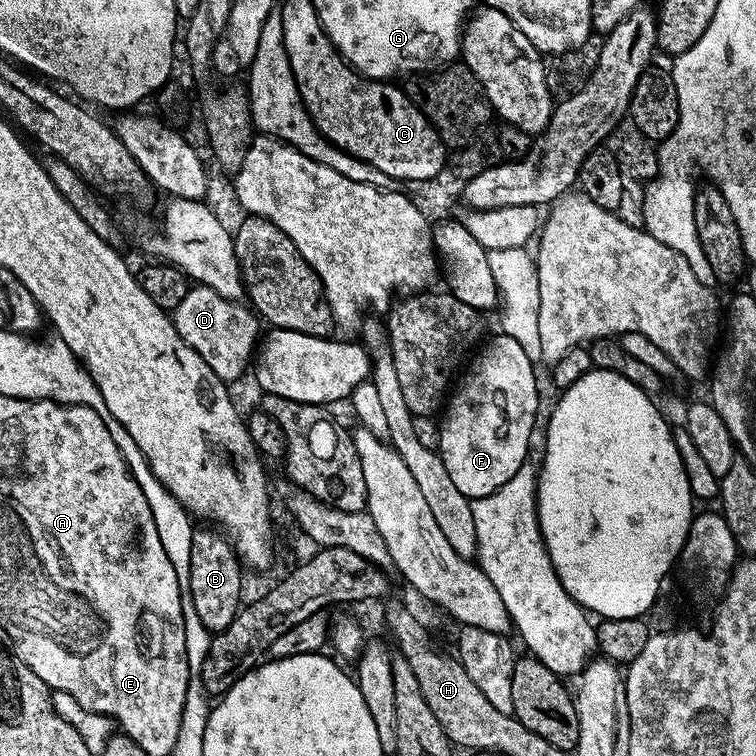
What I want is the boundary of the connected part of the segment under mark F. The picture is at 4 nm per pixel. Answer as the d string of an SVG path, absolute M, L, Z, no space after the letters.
M496 334L486 344L483 345L484 353L473 362L464 385L456 393L451 393L446 404L448 413L440 424L438 451L446 466L446 474L450 474L454 486L458 486L458 490L462 490L462 494L471 501L494 494L498 486L506 486L506 482L518 474L520 467L529 459L528 447L532 444L532 431L536 428L536 415L540 412L540 388L536 385L537 365L526 358L526 350L522 350L514 338L503 334Z

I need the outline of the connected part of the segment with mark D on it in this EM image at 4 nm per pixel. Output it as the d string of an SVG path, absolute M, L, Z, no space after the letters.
M192 286L171 317L182 342L195 350L220 380L233 382L249 371L262 329L257 313L247 303L227 300L203 286Z

